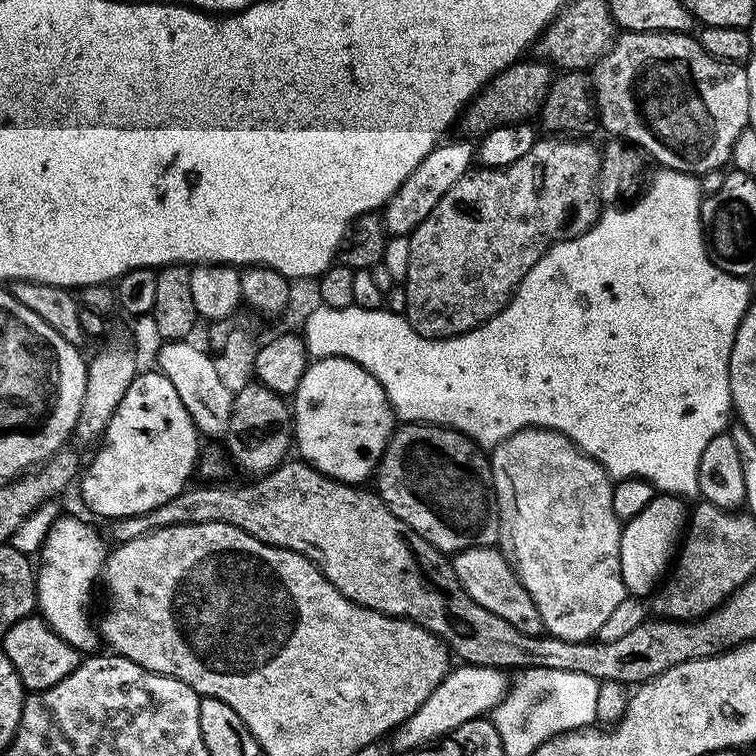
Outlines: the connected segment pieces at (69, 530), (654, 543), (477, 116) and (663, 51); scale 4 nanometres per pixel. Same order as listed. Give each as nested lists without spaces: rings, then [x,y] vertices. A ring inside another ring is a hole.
[[[61,515],[46,534],[44,547],[40,549],[39,559],[44,559],[44,565],[36,568],[36,607],[39,615],[44,617],[48,627],[52,628],[70,646],[74,646],[82,654],[92,654],[97,651],[98,632],[94,627],[94,620],[88,617],[88,603],[91,602],[92,587],[97,587],[101,579],[106,559],[105,537],[95,532],[84,520],[76,516]]]
[[[657,494],[634,518],[630,518],[620,529],[620,565],[622,566],[622,582],[624,583],[625,593],[631,594],[636,598],[648,598],[657,591],[658,585],[665,579],[670,565],[678,551],[678,545],[686,531],[689,509],[684,509],[685,501],[678,496],[667,494]]]
[[[539,58],[528,59],[521,59],[505,72],[498,73],[485,88],[481,88],[471,104],[464,109],[462,124],[464,120],[470,131],[483,134],[503,124],[519,124],[535,117],[546,98],[548,87],[552,85],[554,68],[551,63]]]
[[[624,32],[617,35],[613,45],[592,65],[590,69],[590,87],[596,102],[596,114],[599,127],[612,132],[613,137],[635,146],[639,151],[652,156],[664,168],[673,168],[675,172],[691,172],[699,178],[710,170],[724,168],[732,159],[734,142],[738,142],[738,134],[749,128],[750,118],[750,82],[747,71],[739,63],[729,63],[727,60],[717,60],[700,44],[695,35],[686,32]]]

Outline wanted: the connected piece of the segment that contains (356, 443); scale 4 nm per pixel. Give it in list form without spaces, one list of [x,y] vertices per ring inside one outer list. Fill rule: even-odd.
[[[327,356],[325,360],[313,359],[308,365],[308,369],[302,374],[302,382],[298,382],[298,390],[294,394],[294,444],[298,449],[299,455],[303,457],[312,467],[317,468],[322,474],[326,474],[330,478],[340,480],[343,484],[363,485],[365,482],[373,479],[374,473],[380,466],[380,459],[384,457],[384,451],[388,449],[388,439],[392,437],[394,431],[394,413],[392,407],[388,405],[388,395],[384,392],[384,388],[374,377],[361,366],[350,362],[341,356]]]

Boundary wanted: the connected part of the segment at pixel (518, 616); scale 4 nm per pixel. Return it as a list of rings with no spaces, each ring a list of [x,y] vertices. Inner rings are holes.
[[[499,547],[462,550],[455,553],[451,561],[458,582],[466,590],[466,594],[470,594],[474,602],[478,602],[478,606],[486,606],[490,614],[498,614],[498,618],[506,618],[506,622],[510,622],[510,626],[518,626],[522,634],[539,636],[544,632],[544,623],[540,621],[540,615],[530,594],[526,594],[522,582],[508,565],[508,559],[504,557]]]

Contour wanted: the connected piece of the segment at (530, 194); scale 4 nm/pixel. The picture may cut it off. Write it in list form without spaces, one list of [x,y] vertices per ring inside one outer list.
[[[540,138],[527,154],[522,154],[522,158],[518,158],[518,162],[505,168],[480,166],[475,170],[469,170],[463,178],[454,182],[454,186],[450,186],[450,190],[446,190],[446,194],[442,194],[438,206],[434,206],[434,210],[430,210],[430,214],[426,214],[426,218],[408,236],[409,266],[406,268],[406,276],[402,283],[406,294],[406,308],[403,317],[407,320],[408,325],[427,340],[449,340],[482,326],[487,320],[501,312],[512,301],[512,293],[520,285],[522,278],[526,278],[526,274],[530,274],[532,267],[555,244],[561,244],[563,240],[572,240],[575,236],[582,235],[586,230],[593,228],[597,220],[600,219],[602,205],[600,193],[596,190],[596,178],[600,174],[601,155],[601,149],[595,148],[588,138]]]

